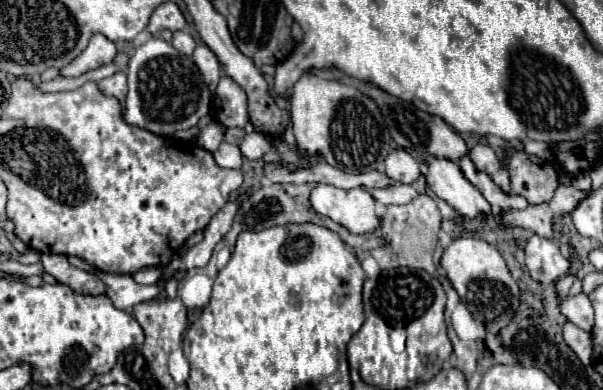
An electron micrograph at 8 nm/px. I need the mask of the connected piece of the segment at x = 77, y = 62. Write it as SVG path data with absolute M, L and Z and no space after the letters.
M93 34L89 40L89 46L73 60L69 66L61 68L61 76L65 78L77 78L89 70L95 70L103 64L113 62L117 50L111 40L107 40L103 34Z

